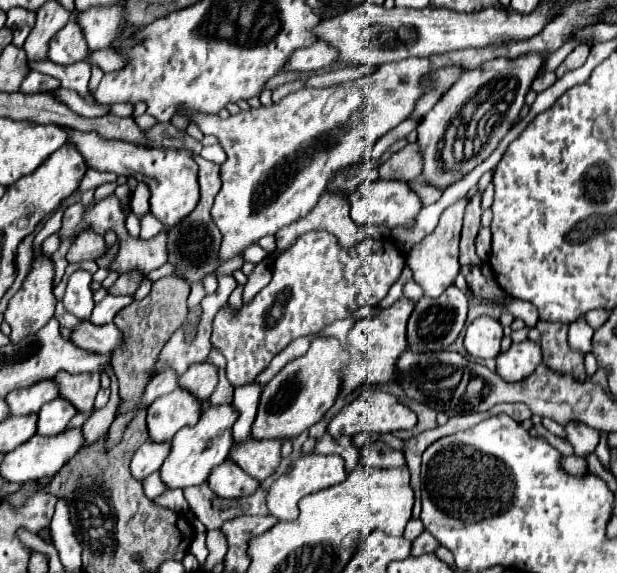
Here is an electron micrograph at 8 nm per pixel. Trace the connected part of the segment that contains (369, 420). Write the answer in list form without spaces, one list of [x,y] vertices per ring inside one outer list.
[[[362,390],[356,400],[346,404],[330,422],[328,434],[338,436],[354,436],[358,432],[396,432],[396,430],[412,430],[418,424],[418,416],[404,404],[400,404],[392,394],[380,390]]]

